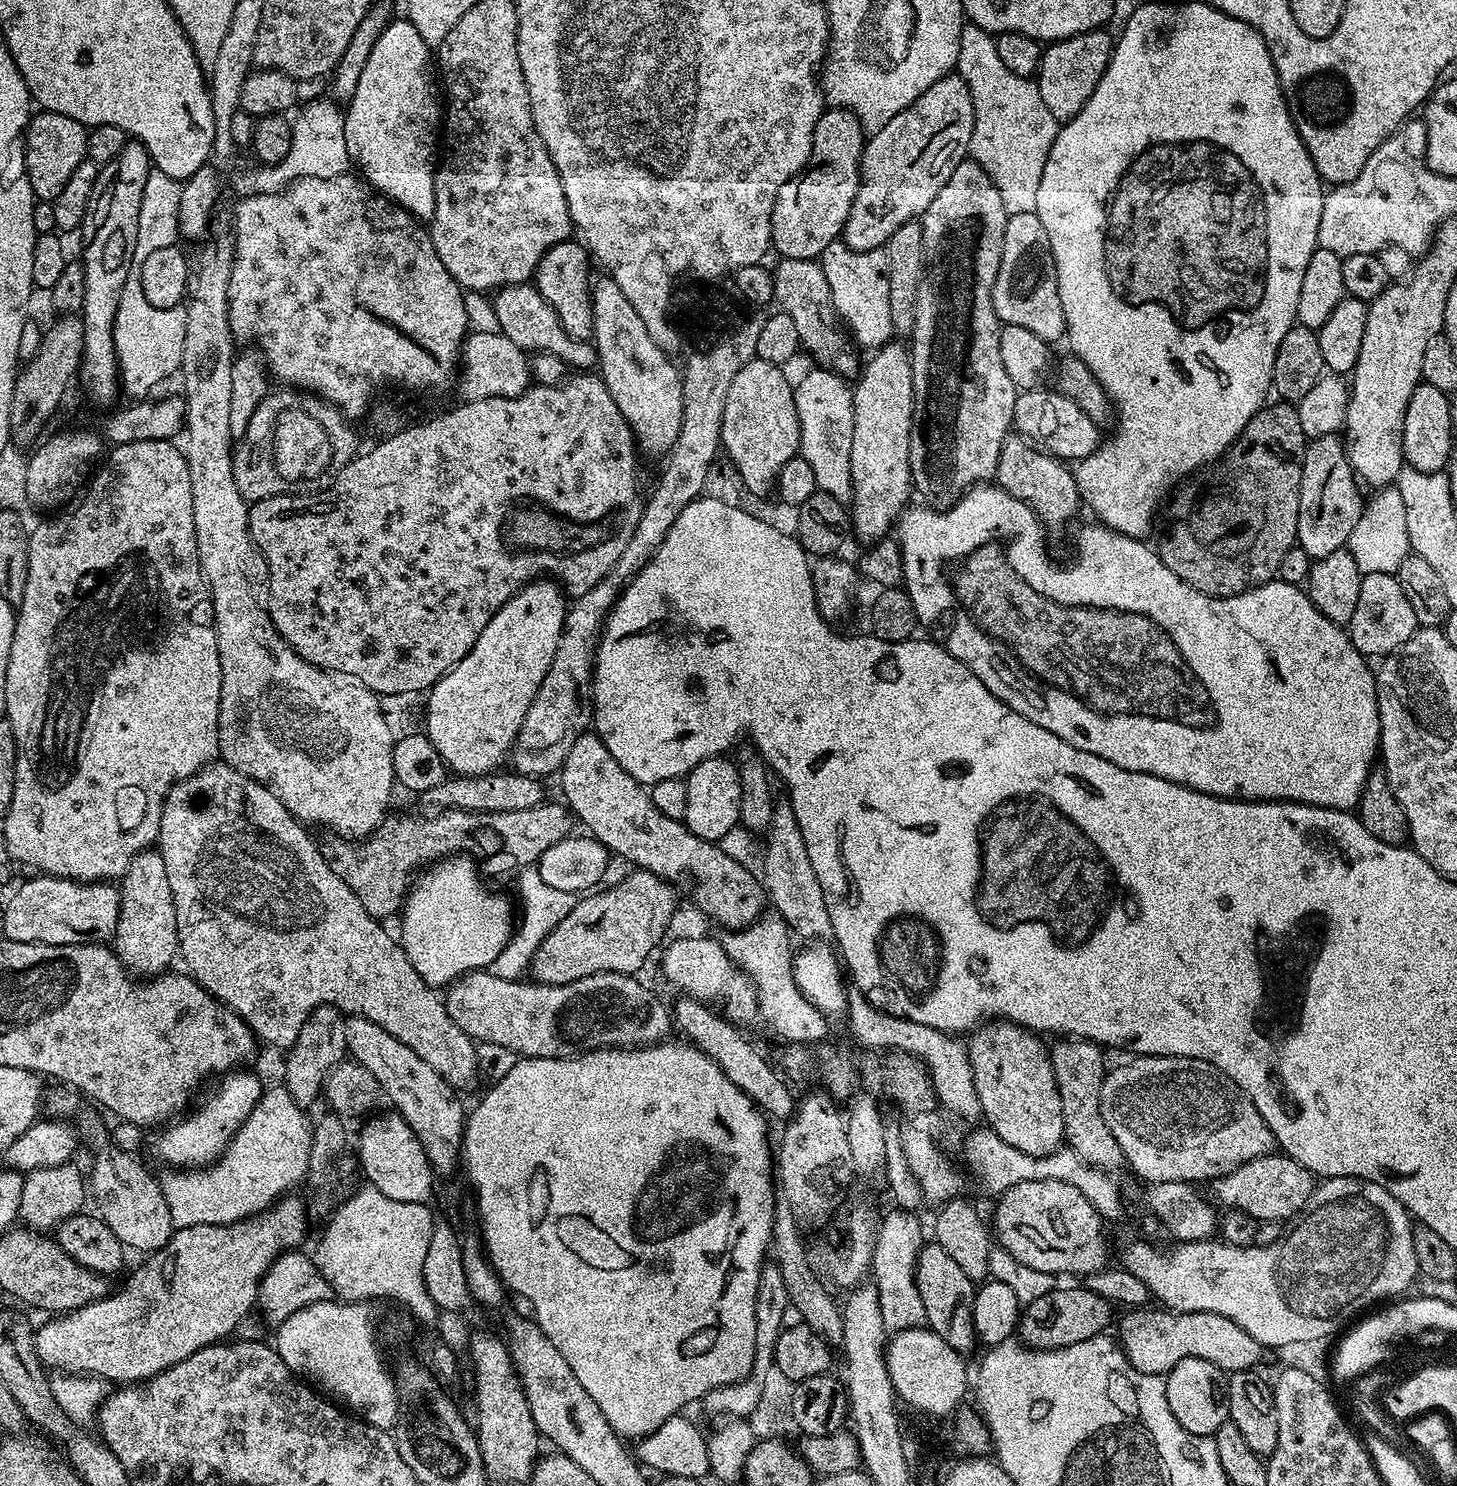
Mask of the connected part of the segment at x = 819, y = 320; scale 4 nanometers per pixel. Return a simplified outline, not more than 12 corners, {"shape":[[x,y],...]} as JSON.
{"shape":[[781,259],[779,311],[794,318],[803,351],[845,378],[862,360],[847,335],[824,328],[832,298],[816,260]]}

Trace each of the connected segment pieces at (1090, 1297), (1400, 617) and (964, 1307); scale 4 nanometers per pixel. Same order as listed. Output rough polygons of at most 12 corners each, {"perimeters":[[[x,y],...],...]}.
{"perimeters":[[[1057,1287],[1033,1300],[1018,1336],[1037,1350],[1101,1335],[1112,1301]],[[1390,573],[1360,577],[1346,625],[1366,658],[1398,651],[1417,630]],[[924,1244],[916,1283],[927,1323],[948,1324],[948,1344],[978,1344],[977,1289],[940,1244]]]}

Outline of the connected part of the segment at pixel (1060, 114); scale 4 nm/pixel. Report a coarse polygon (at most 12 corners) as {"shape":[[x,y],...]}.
{"shape":[[1113,33],[1049,43],[1034,81],[1059,122],[1073,120],[1112,57]]}

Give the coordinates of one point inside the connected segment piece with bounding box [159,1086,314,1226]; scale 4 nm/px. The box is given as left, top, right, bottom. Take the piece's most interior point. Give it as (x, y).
(269, 1154)

